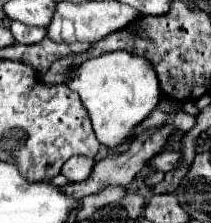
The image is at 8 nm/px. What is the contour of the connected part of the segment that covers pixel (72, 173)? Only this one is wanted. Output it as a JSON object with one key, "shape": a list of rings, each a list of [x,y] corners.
{"shape":[[[73,156],[73,158],[69,158],[69,160],[63,164],[61,174],[65,174],[71,182],[83,182],[83,180],[87,180],[87,178],[91,176],[93,164],[95,164],[93,158]]]}

